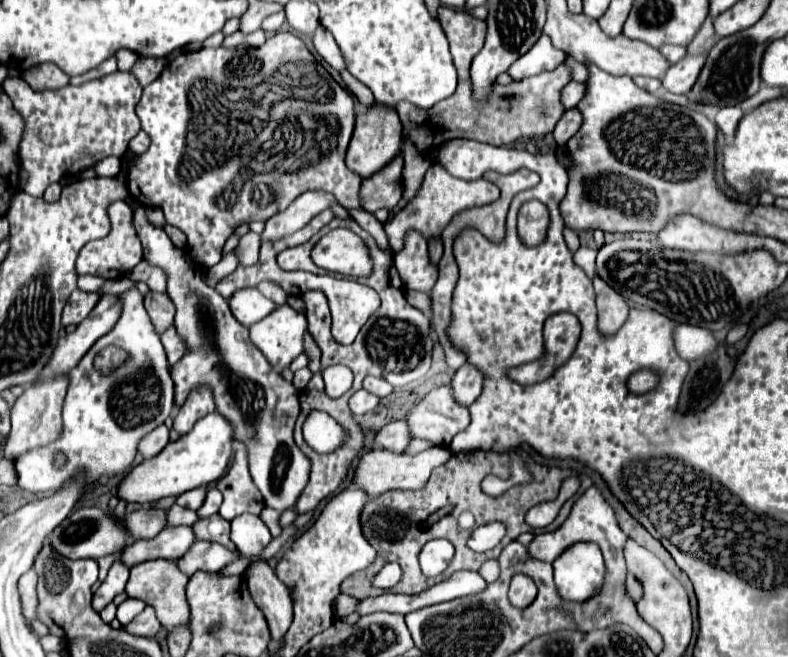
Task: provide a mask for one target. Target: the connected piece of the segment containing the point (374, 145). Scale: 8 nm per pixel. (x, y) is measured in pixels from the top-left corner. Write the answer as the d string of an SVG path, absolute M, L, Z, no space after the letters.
M375 104L371 110L357 116L355 132L347 148L347 168L359 174L361 178L371 178L373 174L381 172L399 154L401 132L403 132L403 124L399 122L397 112L383 104Z

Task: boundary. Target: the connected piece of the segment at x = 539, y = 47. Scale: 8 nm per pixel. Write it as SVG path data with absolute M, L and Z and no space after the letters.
M543 34L535 42L535 46L525 56L521 56L519 62L515 62L509 68L509 76L515 78L515 80L537 76L541 72L555 70L557 66L561 66L565 62L565 58L567 58L567 54L563 50L555 48L551 38L547 34Z

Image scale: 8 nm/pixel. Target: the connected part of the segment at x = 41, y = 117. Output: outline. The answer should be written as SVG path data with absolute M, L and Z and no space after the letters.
M113 72L81 86L69 84L45 92L31 90L21 76L5 78L1 86L25 122L19 158L29 172L25 192L31 196L43 196L49 184L63 176L77 176L107 156L121 158L129 140L141 130L135 106L143 90L131 72Z

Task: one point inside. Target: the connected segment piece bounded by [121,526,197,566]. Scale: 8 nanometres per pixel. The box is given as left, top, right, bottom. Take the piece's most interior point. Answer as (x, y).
(171, 543)

